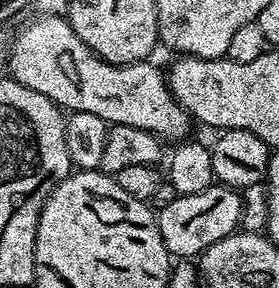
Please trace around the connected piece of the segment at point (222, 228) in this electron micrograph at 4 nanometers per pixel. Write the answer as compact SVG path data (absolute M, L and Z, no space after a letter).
M219 183L206 191L198 191L198 195L178 196L174 202L159 209L156 219L169 254L176 259L199 258L214 243L237 232L241 206L241 194Z

